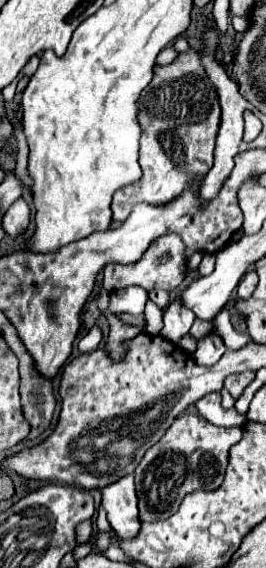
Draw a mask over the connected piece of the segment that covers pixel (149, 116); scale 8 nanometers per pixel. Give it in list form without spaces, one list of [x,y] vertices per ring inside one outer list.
[[[197,50],[179,54],[169,66],[157,66],[153,84],[143,94],[143,176],[113,194],[111,210],[115,222],[125,222],[137,202],[163,204],[177,198],[195,174],[207,174],[213,166],[215,138],[221,122],[217,90],[205,74]]]

